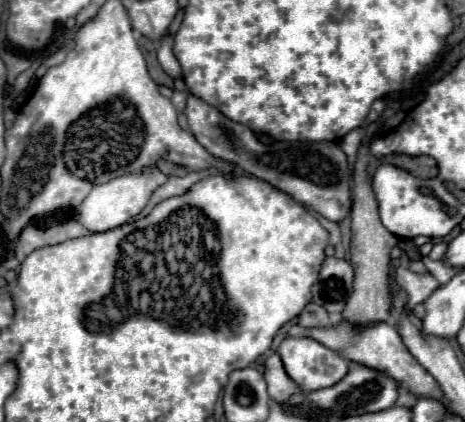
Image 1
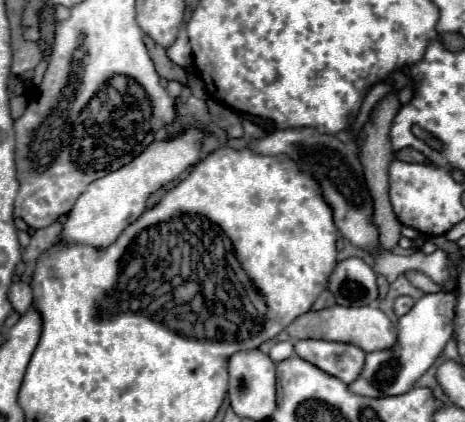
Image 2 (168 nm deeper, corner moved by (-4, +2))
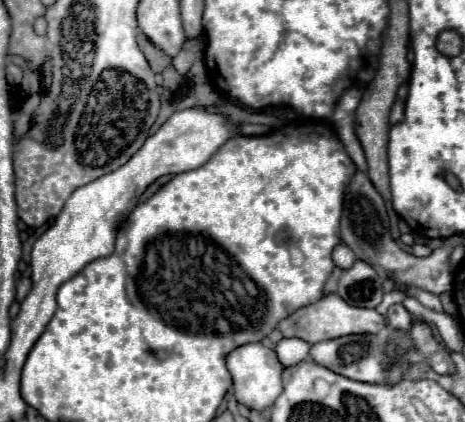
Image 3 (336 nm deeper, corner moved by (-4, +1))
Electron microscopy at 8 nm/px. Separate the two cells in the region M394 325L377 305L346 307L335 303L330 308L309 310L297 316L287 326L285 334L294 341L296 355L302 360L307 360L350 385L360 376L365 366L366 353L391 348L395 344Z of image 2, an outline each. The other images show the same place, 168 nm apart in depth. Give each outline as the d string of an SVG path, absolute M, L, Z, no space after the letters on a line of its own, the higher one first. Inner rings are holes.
M335 303L330 308L322 310L309 310L301 316L297 316L289 326L285 334L292 341L304 339L323 339L331 342L344 342L362 348L365 353L376 352L391 348L396 341L396 328L387 315L377 307L368 305L361 307L346 307Z
M323 339L297 340L294 344L296 355L302 360L348 385L357 380L365 366L366 353L353 344Z

